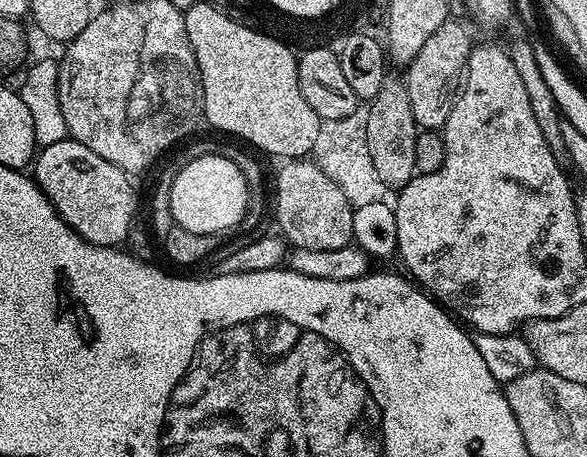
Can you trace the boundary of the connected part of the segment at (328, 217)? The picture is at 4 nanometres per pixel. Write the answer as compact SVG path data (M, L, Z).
M287 159L275 177L275 221L288 246L309 251L333 251L352 244L355 209L341 187L311 159Z

